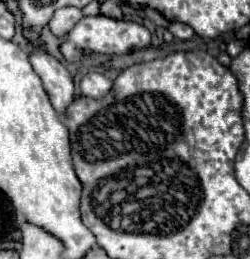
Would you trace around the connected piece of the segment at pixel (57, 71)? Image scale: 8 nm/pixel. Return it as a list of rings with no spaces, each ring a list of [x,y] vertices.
[[[44,50],[34,52],[30,56],[30,62],[32,62],[36,74],[42,78],[44,90],[48,92],[54,110],[62,116],[66,112],[68,104],[74,100],[74,82],[72,82],[70,72],[66,70],[66,66],[62,62],[46,56]]]

